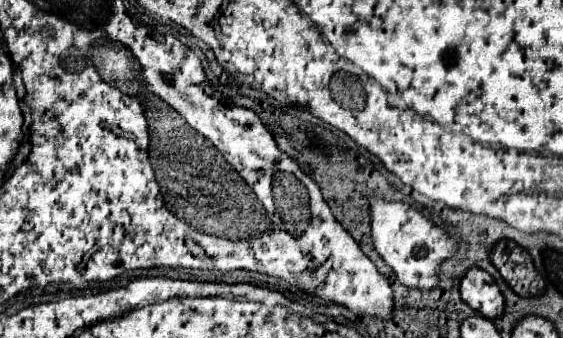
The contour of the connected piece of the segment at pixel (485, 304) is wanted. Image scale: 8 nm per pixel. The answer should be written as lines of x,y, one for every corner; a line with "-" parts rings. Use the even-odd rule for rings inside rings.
472,266
460,280
460,296
462,300
480,310
486,318
494,320
500,310
504,310
504,298
500,298
500,290
494,278
478,266

